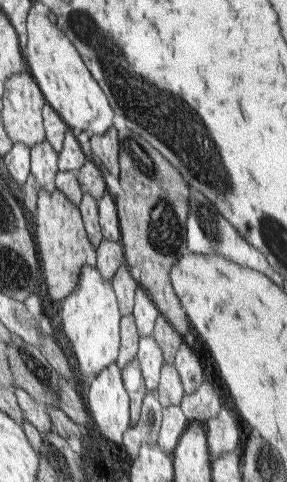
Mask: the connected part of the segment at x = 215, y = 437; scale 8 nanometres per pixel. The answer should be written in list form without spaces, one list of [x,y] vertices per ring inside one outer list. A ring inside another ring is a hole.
[[[221,408],[214,418],[205,423],[210,462],[217,460],[226,452],[239,448],[240,427],[238,427],[236,416],[233,411]]]

